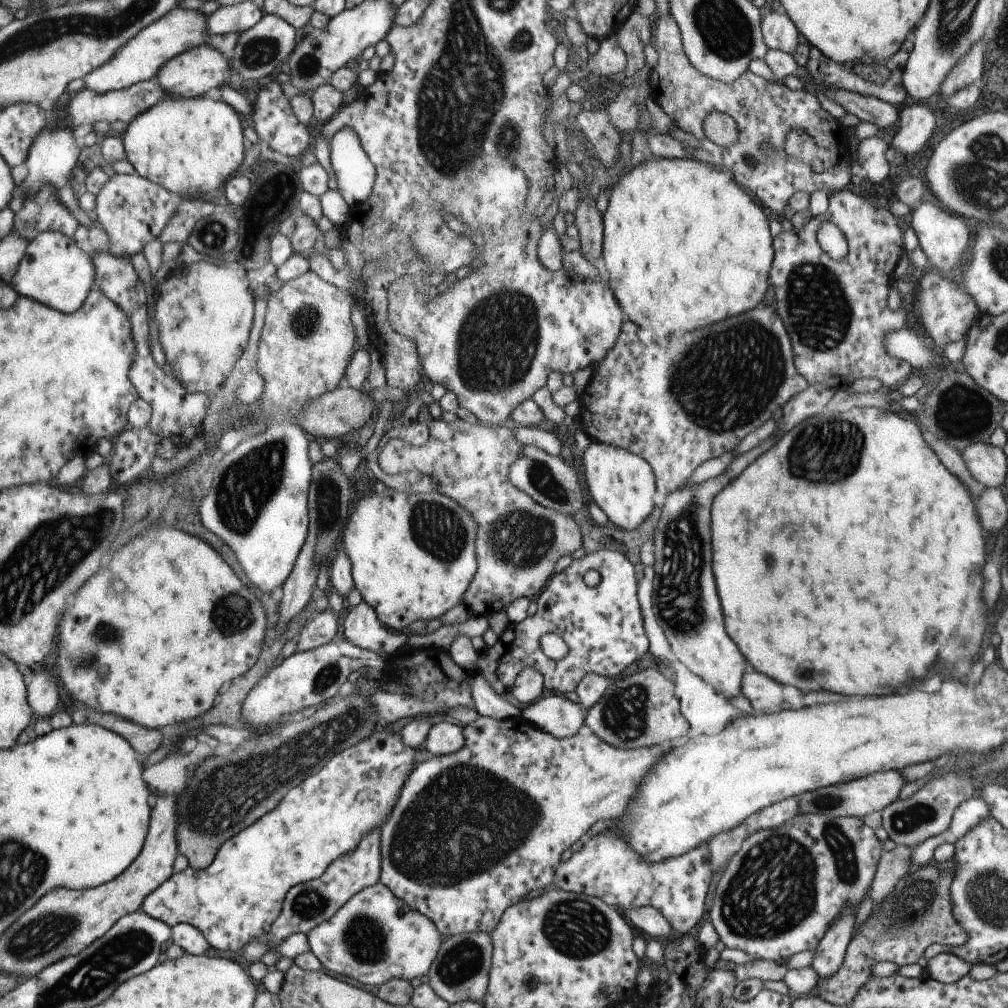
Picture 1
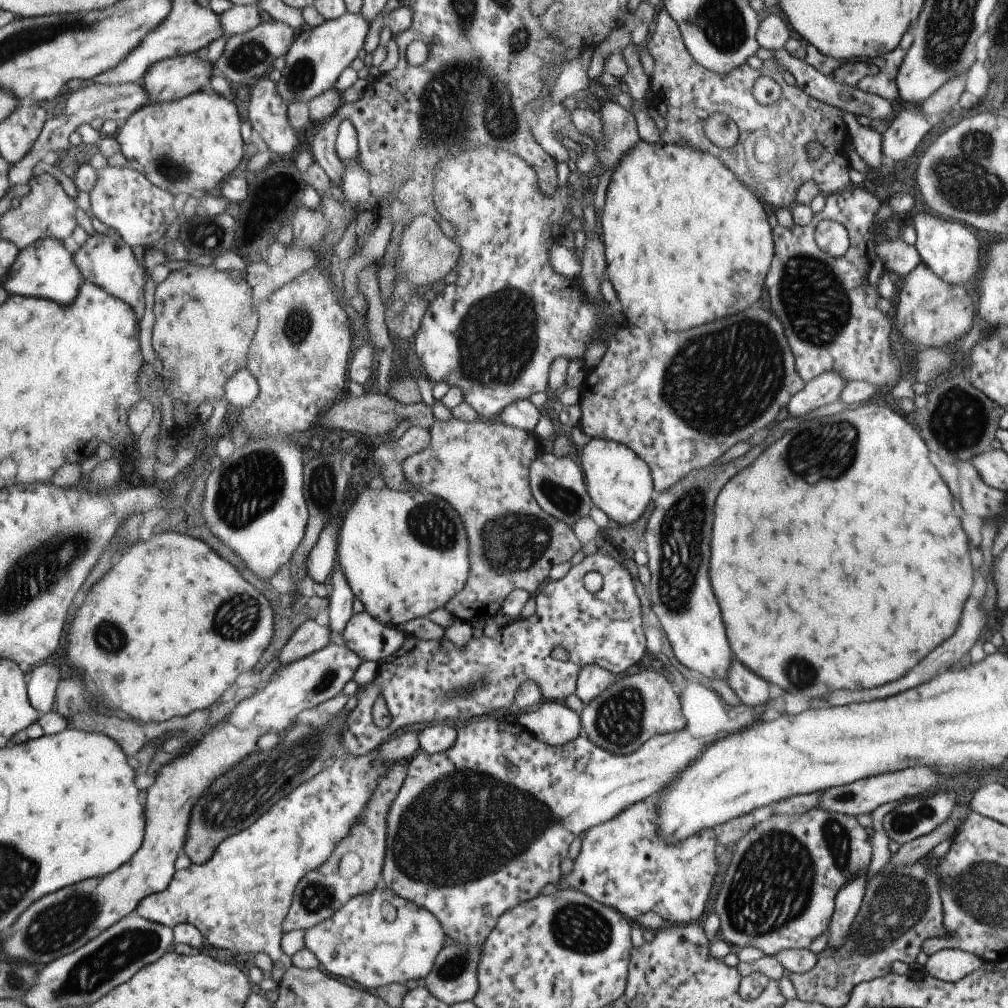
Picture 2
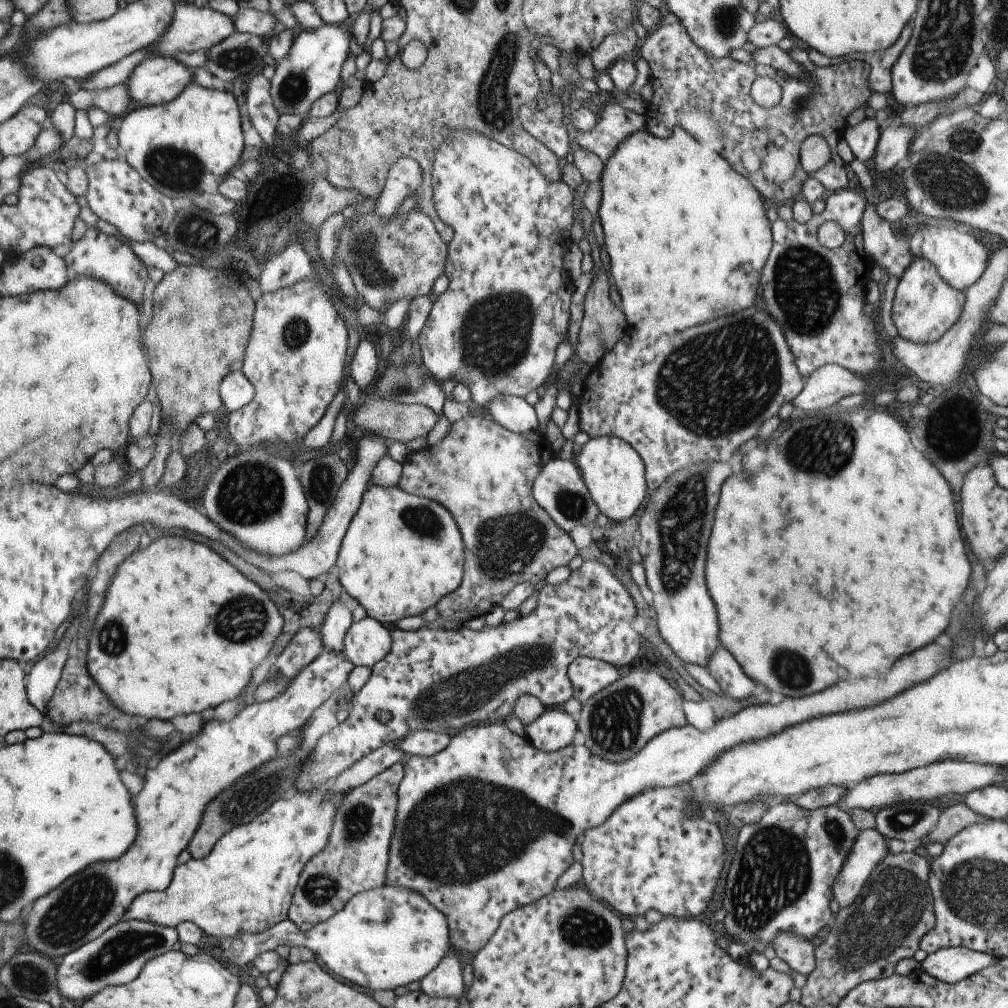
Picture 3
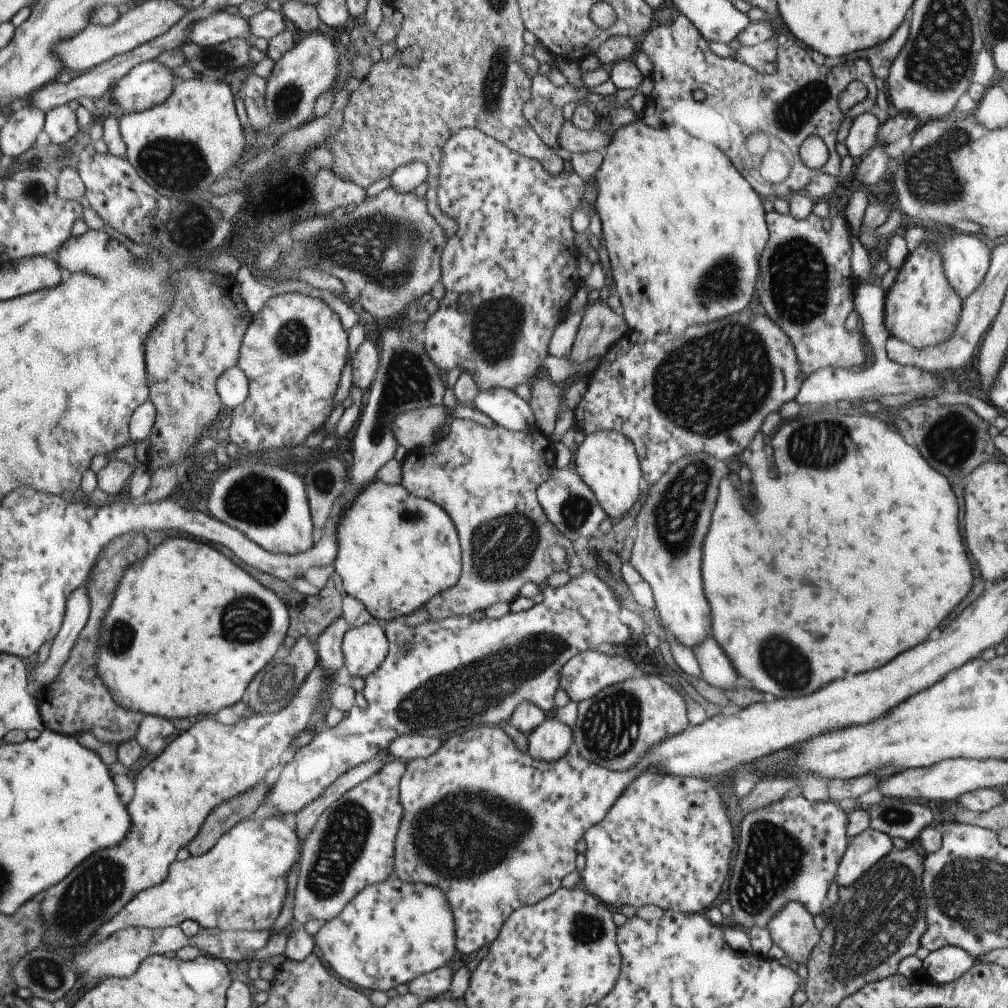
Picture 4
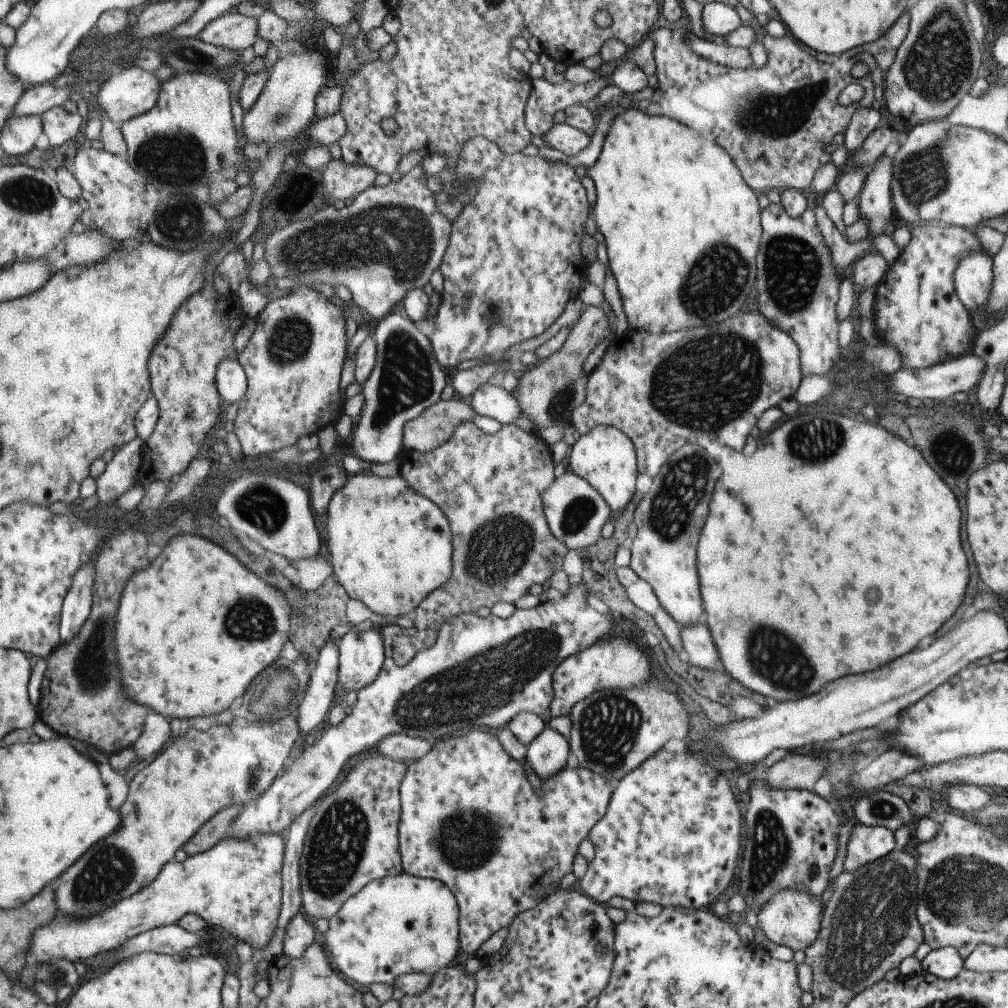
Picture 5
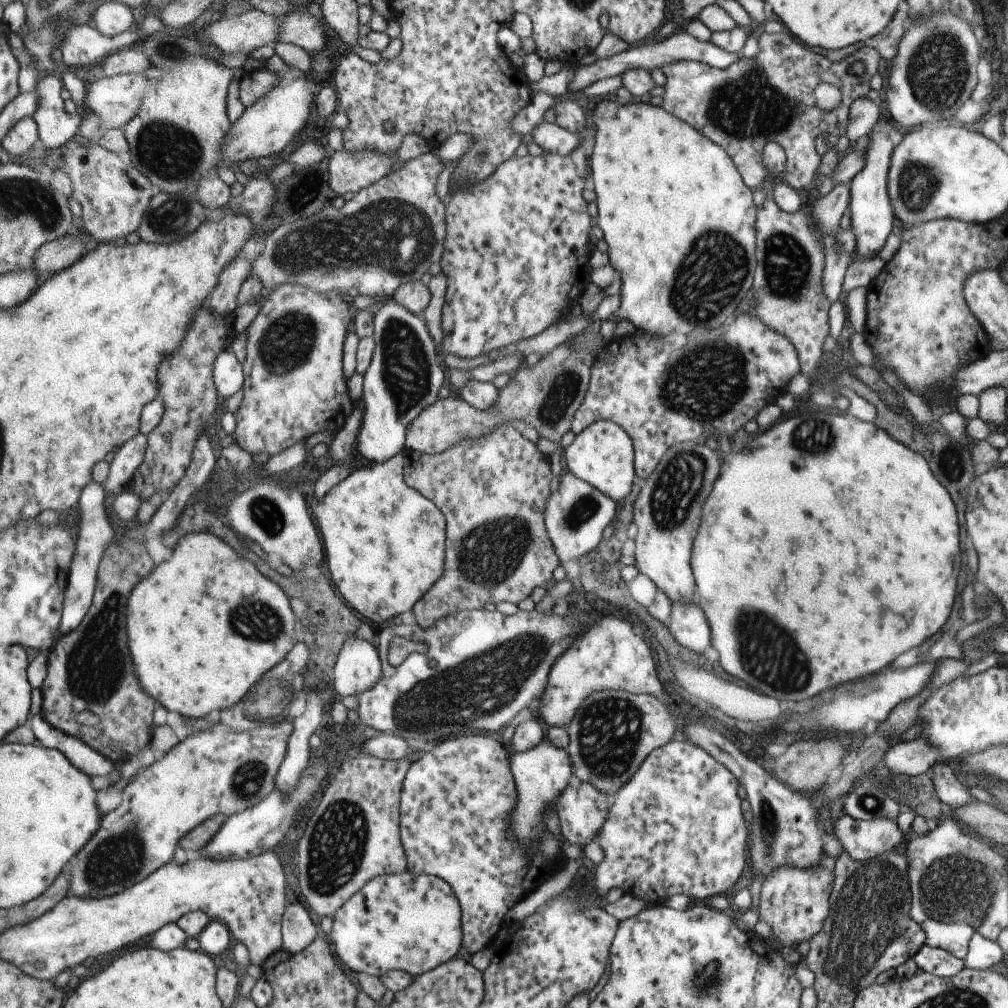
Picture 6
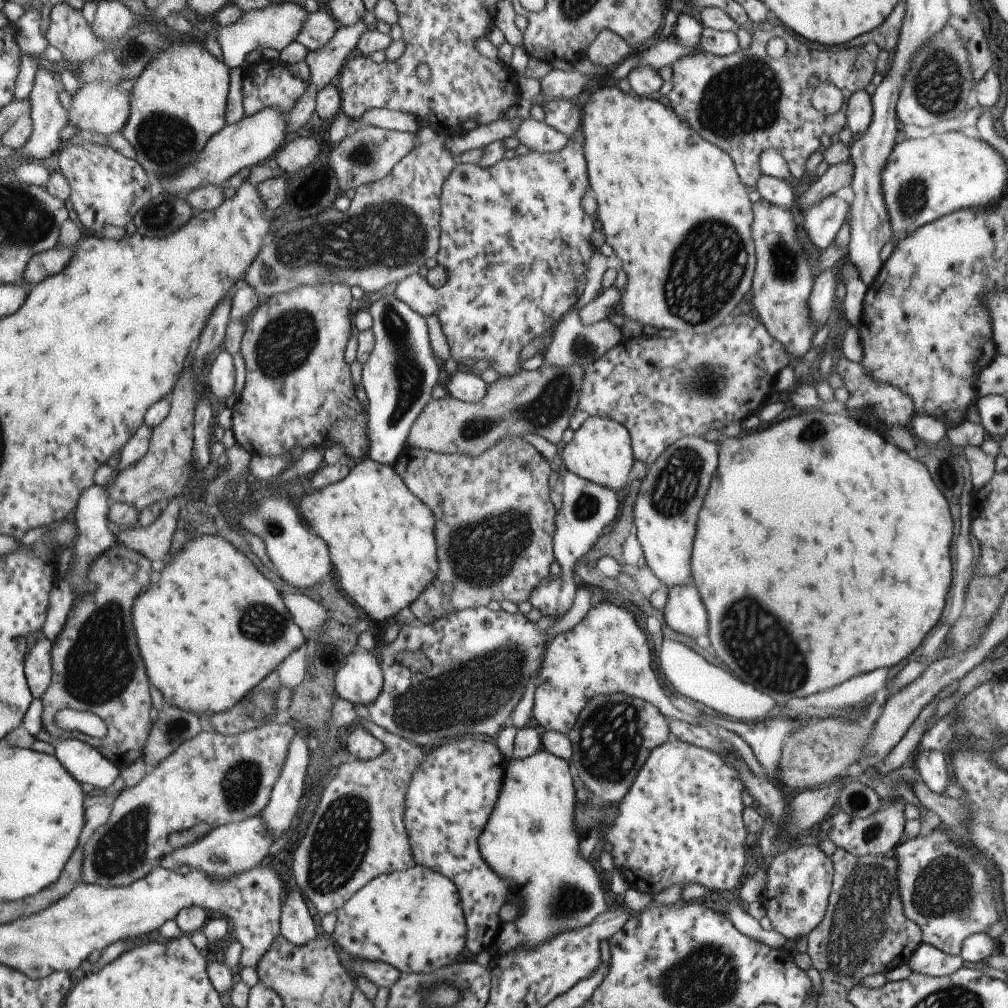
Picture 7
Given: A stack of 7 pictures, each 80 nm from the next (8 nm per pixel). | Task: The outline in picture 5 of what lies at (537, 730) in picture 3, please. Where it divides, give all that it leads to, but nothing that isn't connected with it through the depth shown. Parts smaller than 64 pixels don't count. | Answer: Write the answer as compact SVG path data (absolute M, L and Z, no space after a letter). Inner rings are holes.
M546 726L527 745L524 760L535 776L545 781L548 775L556 775L565 767L569 751L566 738Z

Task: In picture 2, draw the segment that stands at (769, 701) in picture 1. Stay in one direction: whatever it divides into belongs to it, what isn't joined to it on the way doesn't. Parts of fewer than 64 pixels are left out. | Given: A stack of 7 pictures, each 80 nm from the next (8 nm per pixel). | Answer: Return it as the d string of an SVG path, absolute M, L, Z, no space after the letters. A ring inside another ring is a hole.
M737 659L730 660L726 674L724 682L733 690L742 706L757 706L770 697L767 690L768 682L747 670Z

